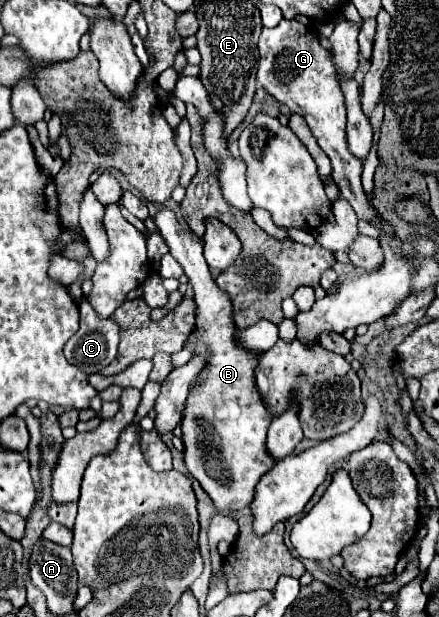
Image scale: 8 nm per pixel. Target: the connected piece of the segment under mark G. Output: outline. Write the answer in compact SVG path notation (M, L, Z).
M283 19L277 27L263 27L259 35L259 69L257 81L273 95L279 103L285 103L291 111L301 115L311 127L319 147L327 153L333 167L333 181L341 195L353 205L359 219L373 219L371 203L361 187L361 161L347 151L345 143L345 105L339 85L335 83L335 67L329 51L321 47L315 31L299 21Z

